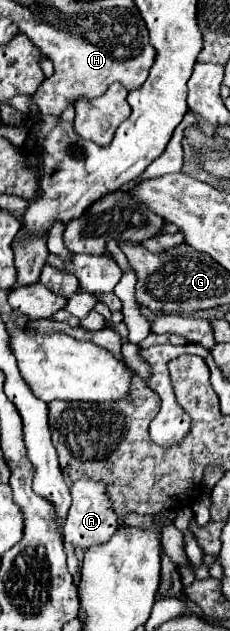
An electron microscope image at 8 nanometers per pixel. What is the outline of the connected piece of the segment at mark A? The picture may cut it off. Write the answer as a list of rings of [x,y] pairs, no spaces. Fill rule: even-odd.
[[[76,480],[70,492],[72,492],[72,506],[64,522],[64,540],[80,550],[88,550],[90,546],[106,544],[118,528],[118,516],[110,508],[110,500],[104,494],[104,484],[94,482],[94,480]]]

